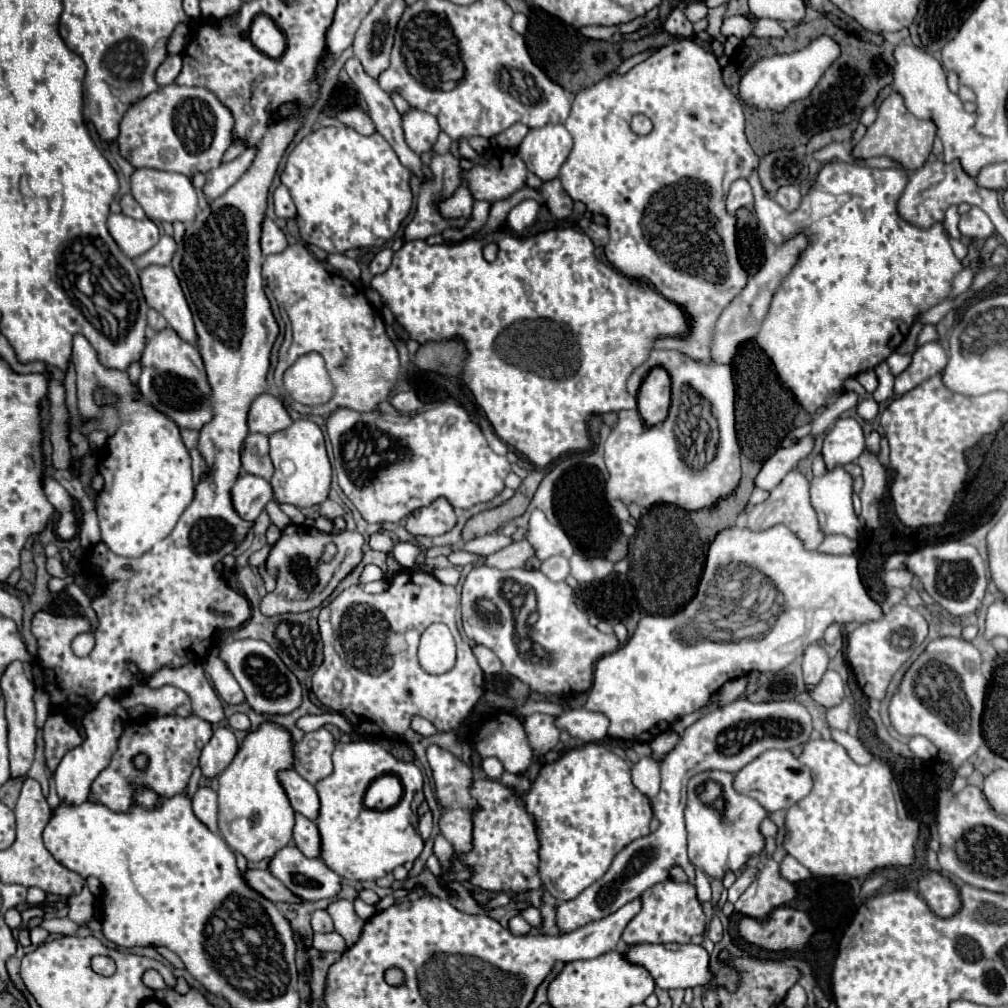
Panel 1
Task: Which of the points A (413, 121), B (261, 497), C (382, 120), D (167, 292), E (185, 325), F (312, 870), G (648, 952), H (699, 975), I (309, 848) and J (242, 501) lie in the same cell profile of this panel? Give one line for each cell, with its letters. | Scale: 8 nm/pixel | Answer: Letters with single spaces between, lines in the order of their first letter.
A
B J
C
D E
F
G H
I

